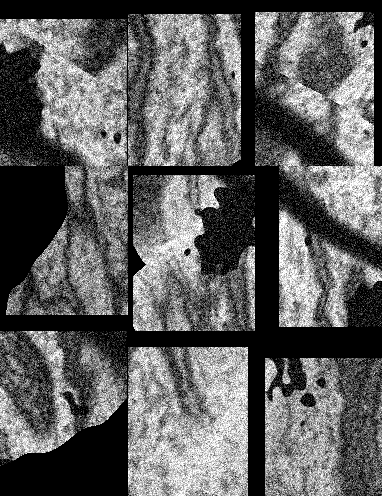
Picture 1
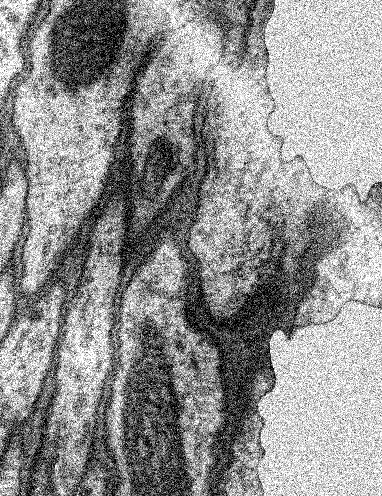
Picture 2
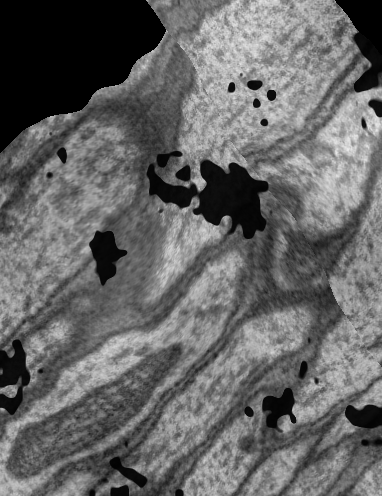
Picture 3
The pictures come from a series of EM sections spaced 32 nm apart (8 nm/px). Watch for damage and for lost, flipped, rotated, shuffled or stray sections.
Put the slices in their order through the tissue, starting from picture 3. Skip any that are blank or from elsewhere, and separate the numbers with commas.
3, 2, 1

